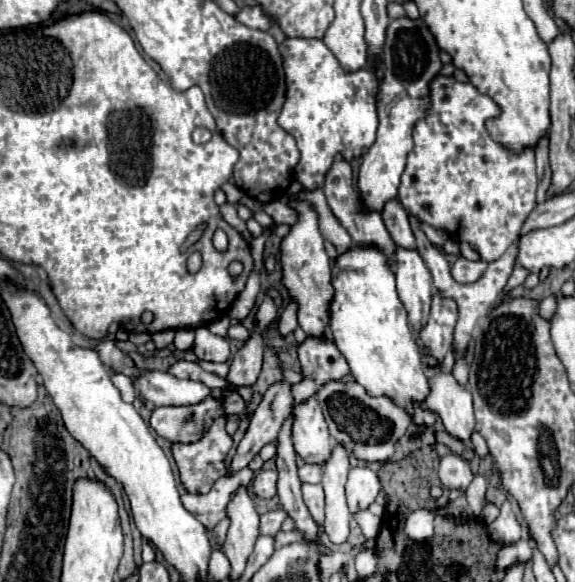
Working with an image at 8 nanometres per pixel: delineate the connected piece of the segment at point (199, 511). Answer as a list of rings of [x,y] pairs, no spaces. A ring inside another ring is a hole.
[[[245,467],[235,475],[225,475],[217,479],[217,483],[211,487],[209,493],[205,495],[185,493],[181,495],[181,501],[189,513],[193,513],[209,531],[213,531],[215,525],[225,517],[225,507],[231,499],[231,493],[239,485],[249,485],[251,479],[253,479],[253,471]]]

